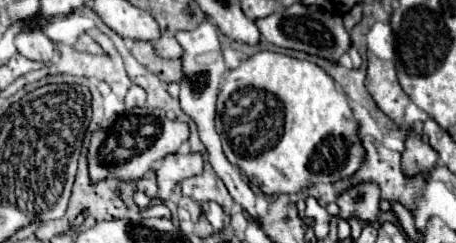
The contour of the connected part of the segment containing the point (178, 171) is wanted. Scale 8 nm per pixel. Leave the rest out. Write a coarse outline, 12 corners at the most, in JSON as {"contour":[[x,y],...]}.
{"contour":[[171,154],[153,166],[157,198],[201,174],[201,154]]}

